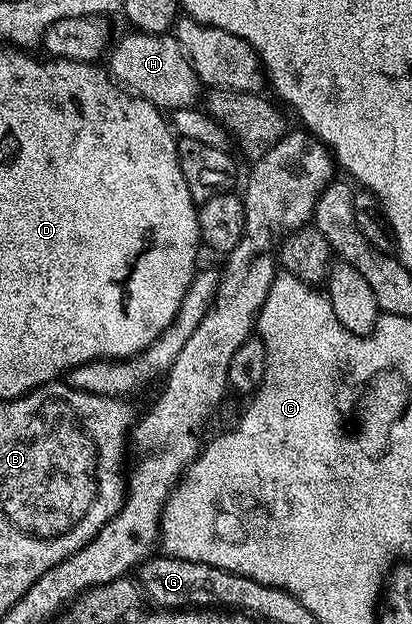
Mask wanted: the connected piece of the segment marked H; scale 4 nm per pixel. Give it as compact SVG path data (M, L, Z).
M130 31L127 37L122 37L119 41L117 38L113 42L108 53L109 57L108 72L110 76L135 97L142 97L163 111L194 107L199 104L200 82L198 76L196 71L192 71L188 59L180 51L173 35Z

